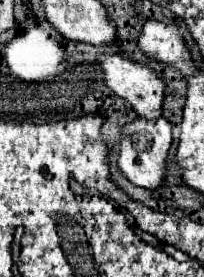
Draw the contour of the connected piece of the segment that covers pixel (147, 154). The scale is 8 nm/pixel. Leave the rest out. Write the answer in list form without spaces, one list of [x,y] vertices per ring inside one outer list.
[[[136,117],[134,121],[120,127],[120,135],[122,135],[122,143],[120,143],[120,153],[116,157],[120,173],[130,183],[146,187],[146,189],[156,189],[158,185],[162,185],[164,173],[166,173],[164,163],[166,163],[166,155],[170,149],[170,141],[172,141],[170,123],[164,117],[160,117],[156,121]]]

